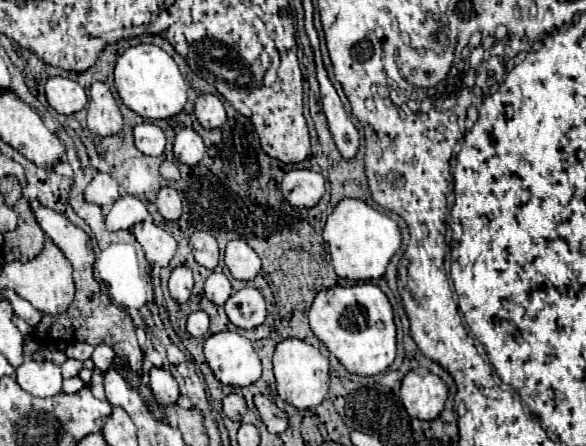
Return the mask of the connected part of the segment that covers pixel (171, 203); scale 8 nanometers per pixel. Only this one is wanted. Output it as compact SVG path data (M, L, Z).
M162 187L160 189L160 193L156 197L156 207L158 207L158 211L164 219L168 219L168 221L180 219L182 201L180 201L180 195L172 187Z

